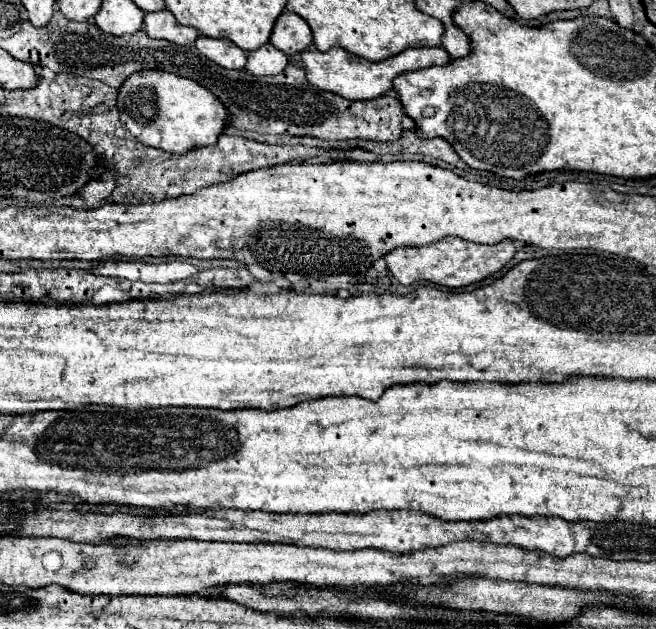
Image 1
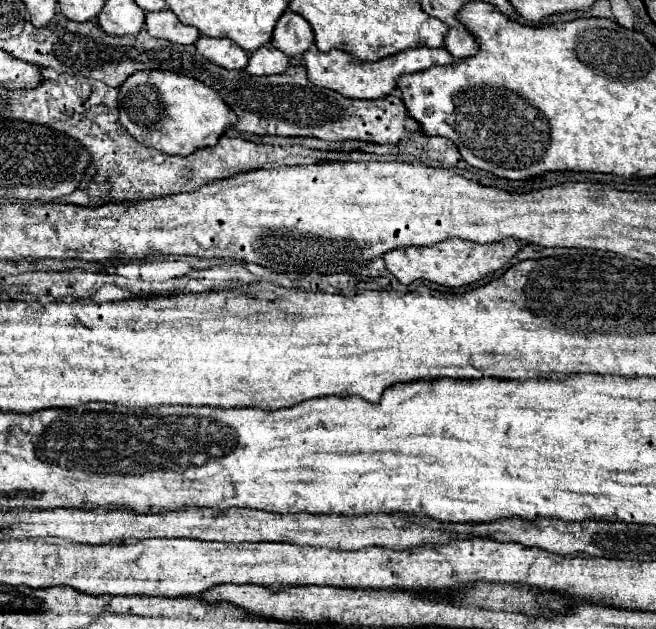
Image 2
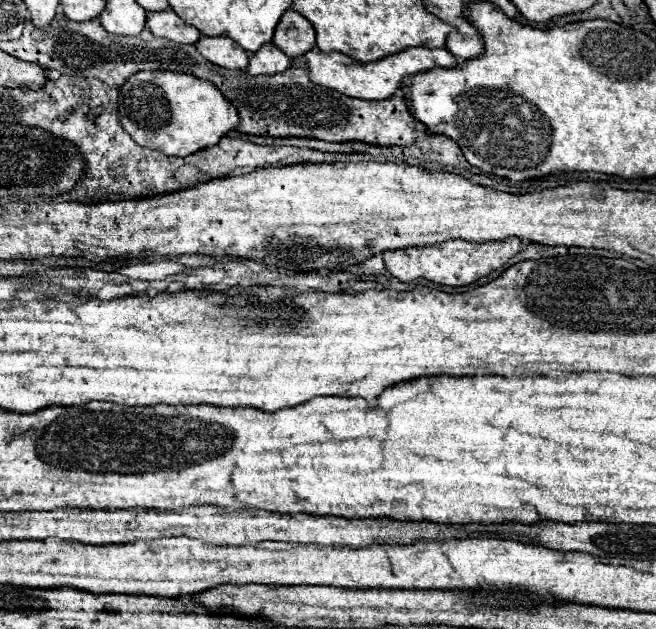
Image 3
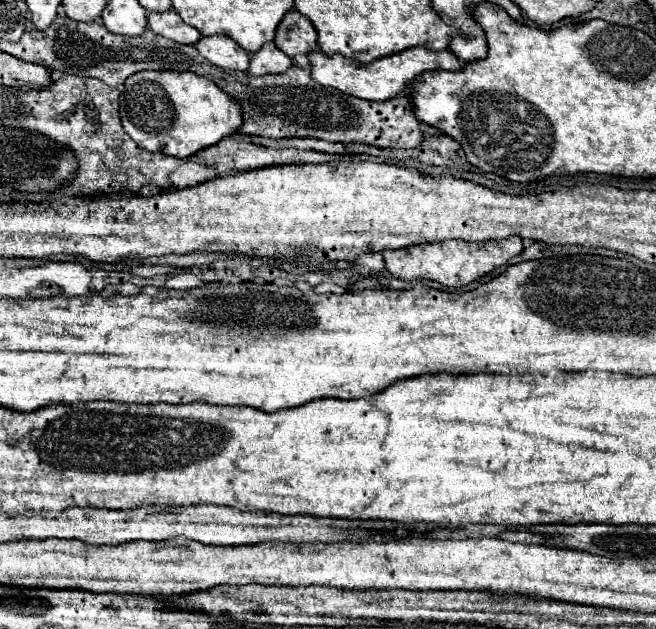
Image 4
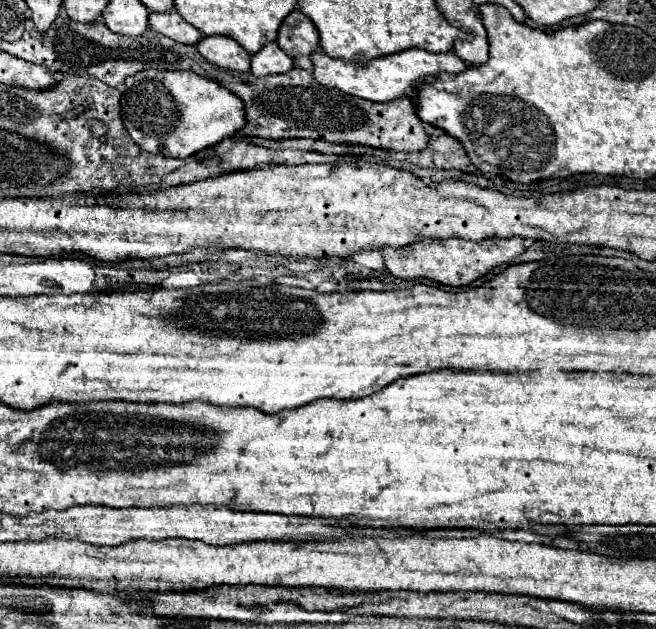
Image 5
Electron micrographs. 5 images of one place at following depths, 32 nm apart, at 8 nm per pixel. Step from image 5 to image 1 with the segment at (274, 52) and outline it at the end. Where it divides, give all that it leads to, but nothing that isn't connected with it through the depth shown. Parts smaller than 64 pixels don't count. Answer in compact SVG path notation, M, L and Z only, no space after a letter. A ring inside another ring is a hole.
M270 42L260 46L258 50L248 52L246 70L256 76L268 76L268 74L280 74L288 64L288 58L284 52L276 50Z

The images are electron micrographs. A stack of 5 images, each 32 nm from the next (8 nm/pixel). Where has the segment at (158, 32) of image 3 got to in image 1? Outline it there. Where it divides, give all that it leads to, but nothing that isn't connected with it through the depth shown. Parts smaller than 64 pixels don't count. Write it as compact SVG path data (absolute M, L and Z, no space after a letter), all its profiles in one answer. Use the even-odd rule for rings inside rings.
M168 10L160 12L150 12L144 16L144 30L148 36L158 38L158 40L168 40L172 44L192 44L198 38L196 28L192 26L182 26L176 22L176 18Z

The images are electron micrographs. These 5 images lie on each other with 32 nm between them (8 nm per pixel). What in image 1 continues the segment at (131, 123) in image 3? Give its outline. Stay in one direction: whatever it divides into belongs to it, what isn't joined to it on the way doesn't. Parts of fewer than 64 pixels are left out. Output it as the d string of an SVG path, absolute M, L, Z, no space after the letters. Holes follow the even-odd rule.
M140 70L126 78L118 90L120 122L142 144L172 154L184 154L196 146L216 144L218 134L228 124L228 114L212 92L194 80L162 70Z

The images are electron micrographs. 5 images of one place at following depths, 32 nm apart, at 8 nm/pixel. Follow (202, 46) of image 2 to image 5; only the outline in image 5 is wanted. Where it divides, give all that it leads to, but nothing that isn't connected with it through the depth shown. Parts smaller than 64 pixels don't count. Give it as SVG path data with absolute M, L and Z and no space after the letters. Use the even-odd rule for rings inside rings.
M204 36L196 48L208 62L220 68L238 72L250 70L250 54L244 52L236 40L228 40L228 36Z

